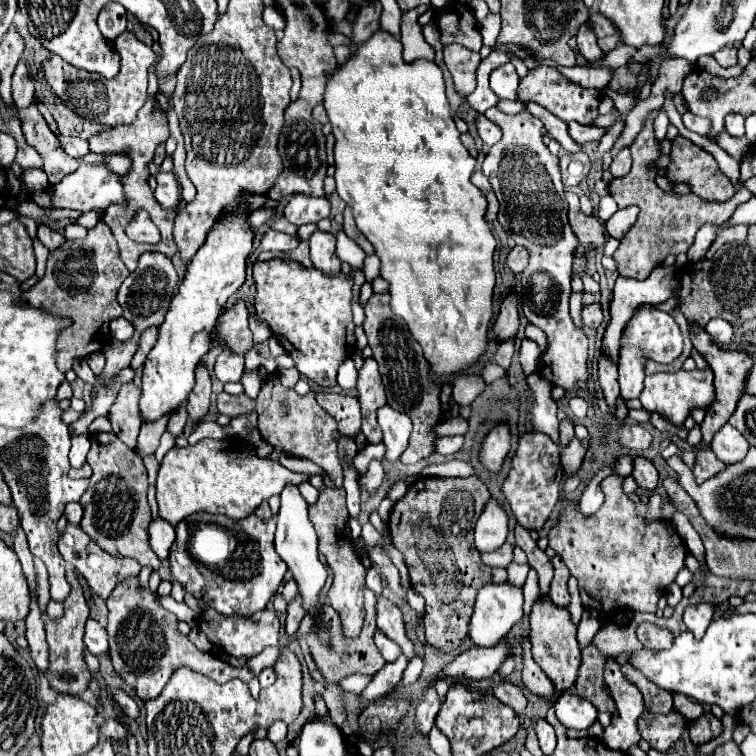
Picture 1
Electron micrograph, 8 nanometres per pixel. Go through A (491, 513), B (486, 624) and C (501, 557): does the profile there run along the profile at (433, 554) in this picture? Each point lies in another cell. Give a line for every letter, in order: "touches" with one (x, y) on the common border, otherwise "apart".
A: touches (475, 523)
B: touches (475, 601)
C: touches (489, 565)

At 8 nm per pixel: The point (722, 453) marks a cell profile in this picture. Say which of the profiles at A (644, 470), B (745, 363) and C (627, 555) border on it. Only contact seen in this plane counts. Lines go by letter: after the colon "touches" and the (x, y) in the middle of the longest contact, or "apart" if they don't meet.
A: apart
B: touches (714, 433)
C: apart

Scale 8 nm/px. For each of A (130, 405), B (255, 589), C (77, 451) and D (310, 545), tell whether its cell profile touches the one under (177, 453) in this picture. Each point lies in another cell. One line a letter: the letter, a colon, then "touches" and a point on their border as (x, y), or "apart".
A: apart
B: touches (214, 513)
C: apart
D: touches (287, 484)

